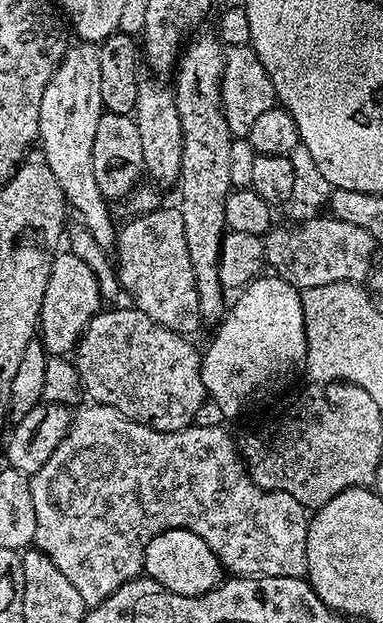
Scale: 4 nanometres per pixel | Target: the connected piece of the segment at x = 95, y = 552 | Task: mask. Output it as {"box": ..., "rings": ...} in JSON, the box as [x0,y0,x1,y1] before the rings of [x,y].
{"box":[30,403,308,605],"rings":[[[102,403],[89,405],[82,412],[73,416],[69,431],[56,445],[50,459],[34,475],[30,476],[30,488],[32,489],[32,506],[36,509],[36,533],[33,546],[44,552],[50,558],[52,565],[72,581],[76,593],[87,605],[103,603],[120,585],[139,578],[143,574],[142,559],[146,556],[146,546],[165,531],[172,529],[184,529],[196,533],[216,553],[216,557],[222,563],[227,572],[239,575],[289,575],[306,566],[306,532],[308,530],[308,511],[292,497],[283,491],[267,491],[258,486],[252,478],[241,454],[239,444],[234,444],[234,439],[222,427],[198,427],[191,425],[183,431],[157,431],[151,427],[140,425],[124,413],[120,413],[111,407],[105,407]]]}

